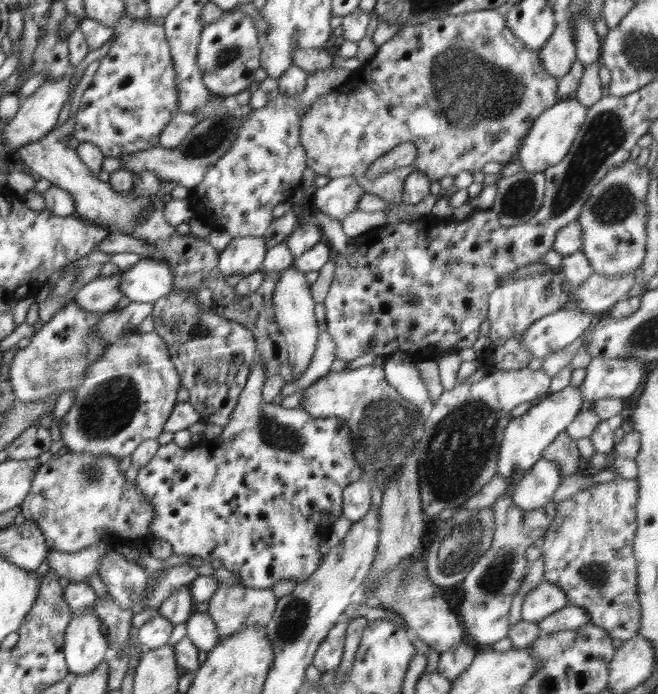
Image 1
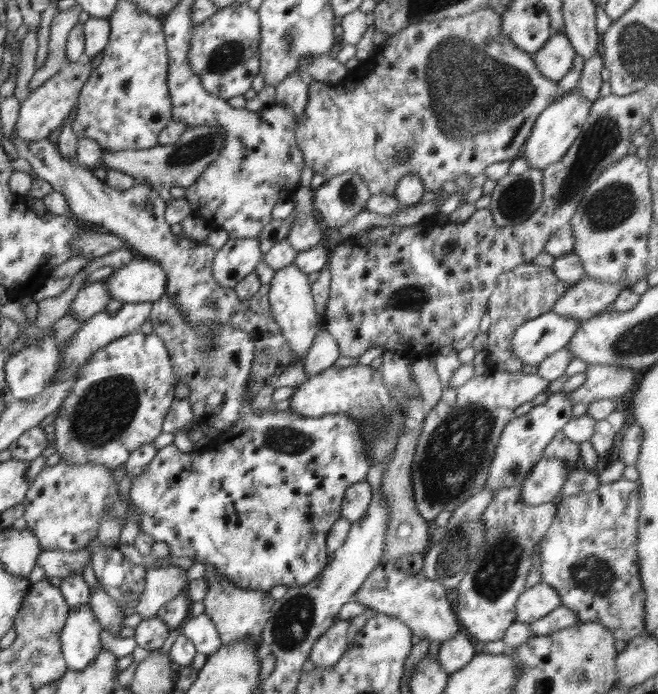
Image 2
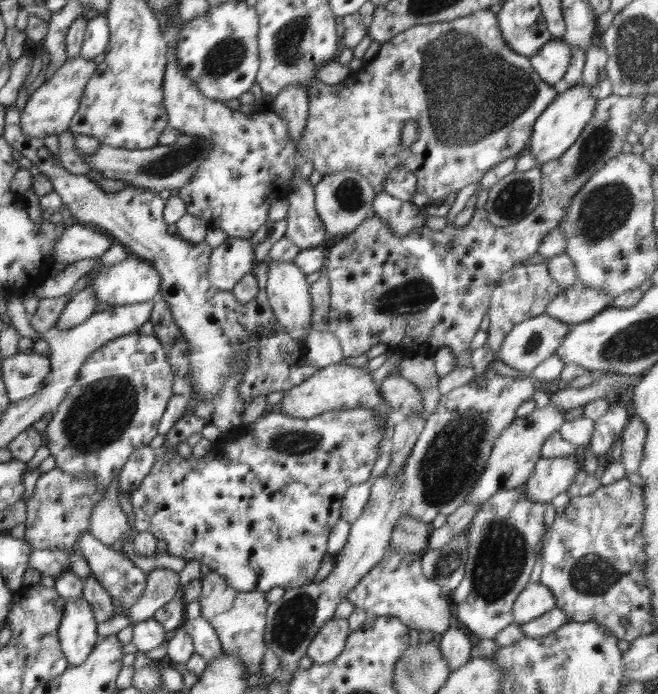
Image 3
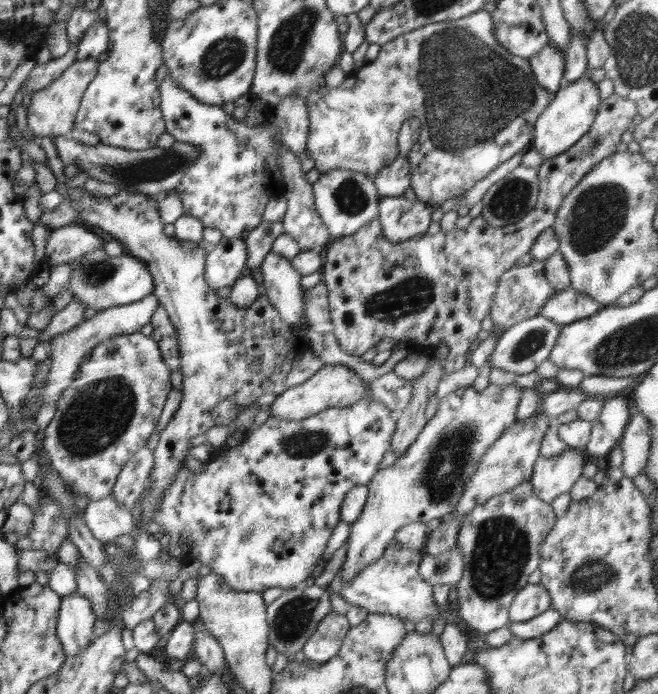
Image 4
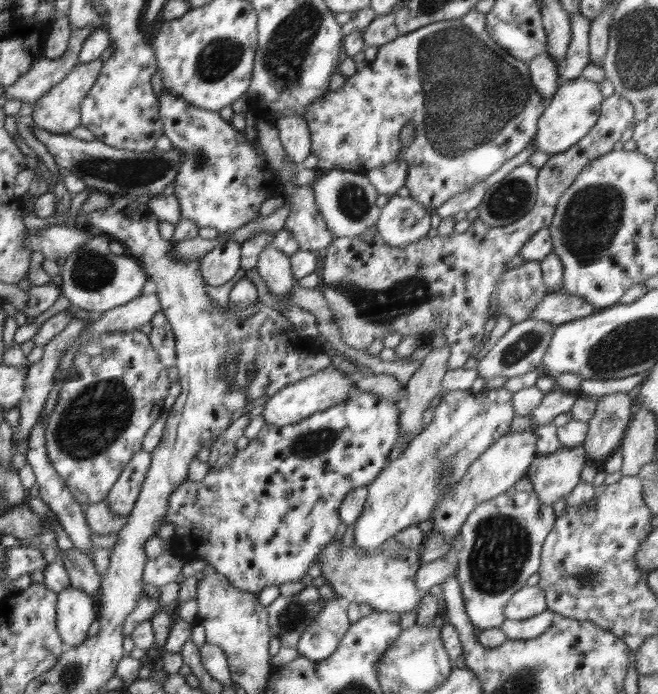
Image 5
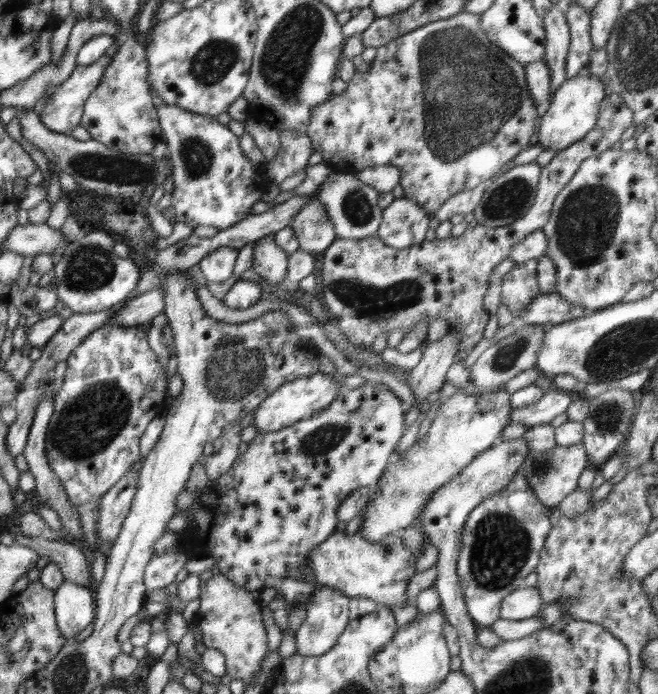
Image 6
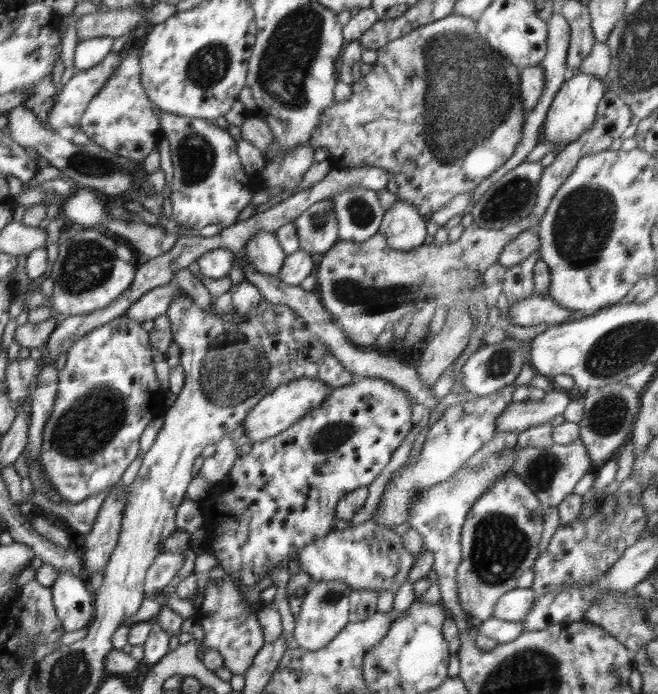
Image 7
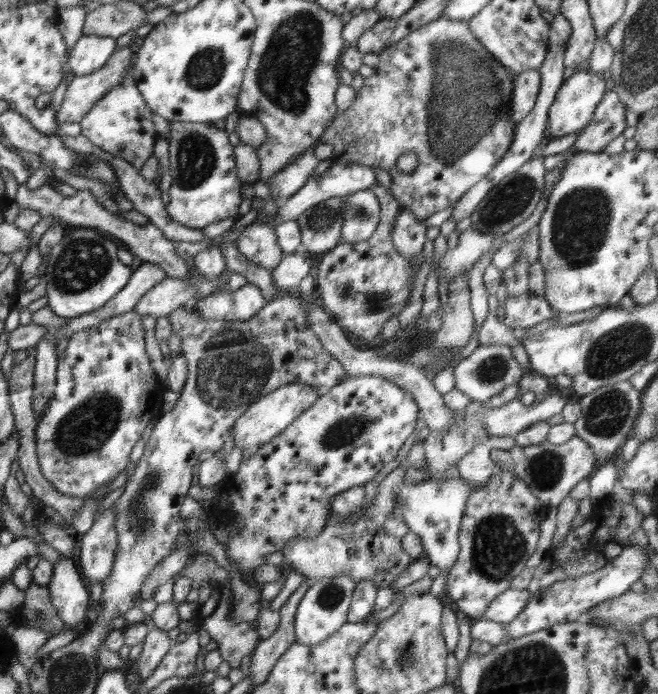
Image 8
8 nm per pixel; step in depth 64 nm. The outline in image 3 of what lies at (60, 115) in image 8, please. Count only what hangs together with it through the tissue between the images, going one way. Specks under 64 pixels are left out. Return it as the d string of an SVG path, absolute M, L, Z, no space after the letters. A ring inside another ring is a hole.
M79 56L66 61L48 81L38 87L29 96L21 114L21 131L32 139L44 139L46 136L59 136L69 128L72 117L79 109L86 83L93 77L97 64L93 60Z

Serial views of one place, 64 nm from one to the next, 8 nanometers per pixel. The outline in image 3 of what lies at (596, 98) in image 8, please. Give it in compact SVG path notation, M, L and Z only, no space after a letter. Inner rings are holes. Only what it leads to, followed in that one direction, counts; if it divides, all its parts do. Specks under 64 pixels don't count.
M582 82L558 93L556 98L548 105L548 108L536 119L525 152L534 154L540 166L544 166L550 161L557 161L557 158L562 156L578 140L593 117L596 103L596 92L592 92L591 88L588 88Z

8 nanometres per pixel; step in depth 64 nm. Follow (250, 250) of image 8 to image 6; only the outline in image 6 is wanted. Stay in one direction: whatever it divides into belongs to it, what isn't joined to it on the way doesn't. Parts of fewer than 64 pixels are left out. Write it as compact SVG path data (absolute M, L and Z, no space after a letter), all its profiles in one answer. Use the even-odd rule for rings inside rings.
M263 236L254 243L253 265L251 266L273 285L285 283L289 254L284 252L273 238Z

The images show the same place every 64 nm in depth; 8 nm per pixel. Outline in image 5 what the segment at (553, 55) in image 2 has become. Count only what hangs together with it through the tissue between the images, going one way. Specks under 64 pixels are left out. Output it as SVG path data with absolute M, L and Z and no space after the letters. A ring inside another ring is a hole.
M544 51L529 62L529 71L534 88L548 102L560 86L558 64Z

